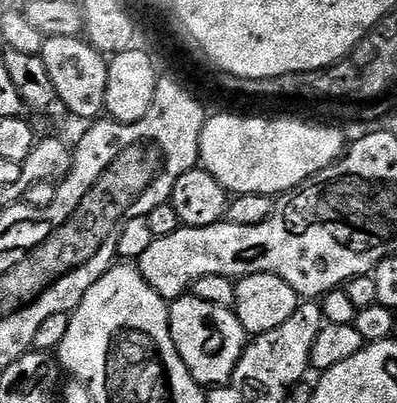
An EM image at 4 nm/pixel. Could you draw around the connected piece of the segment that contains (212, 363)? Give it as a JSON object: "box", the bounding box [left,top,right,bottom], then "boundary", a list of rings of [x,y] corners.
{"box":[169,295,247,387],"boundary":[[[186,295],[170,304],[169,326],[175,351],[179,351],[179,359],[183,359],[197,384],[202,387],[226,385],[247,344],[245,328],[243,323],[239,323],[236,312]]]}

